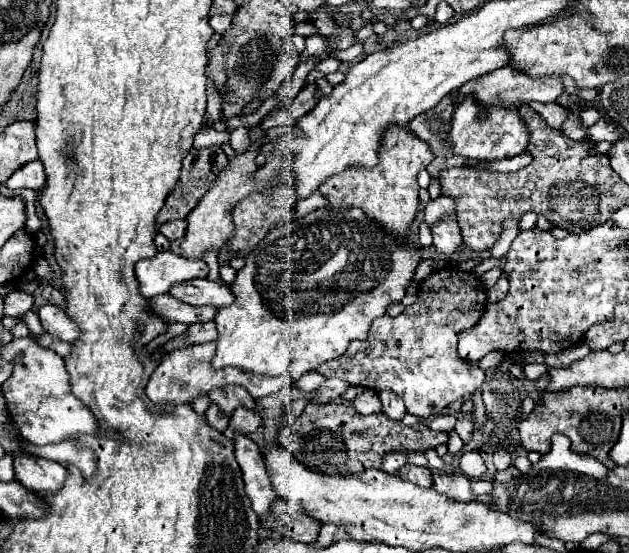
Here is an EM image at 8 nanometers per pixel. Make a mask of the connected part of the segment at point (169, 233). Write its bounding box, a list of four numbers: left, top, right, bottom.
[160,220,186,240]

